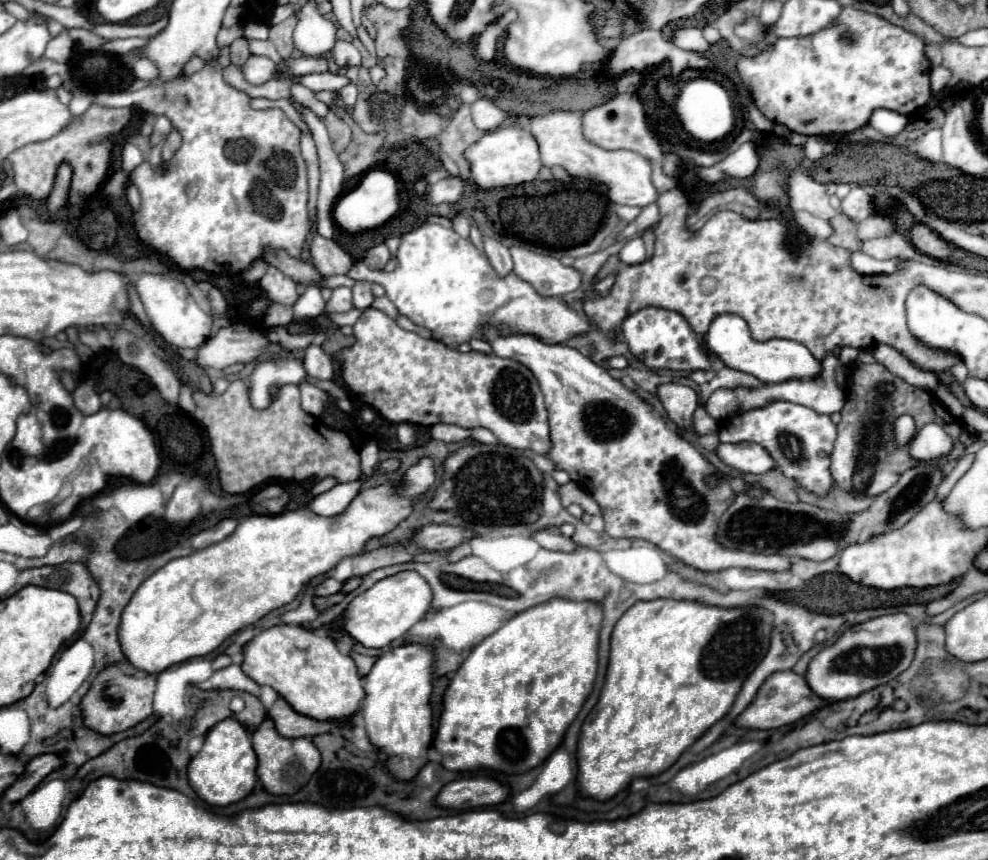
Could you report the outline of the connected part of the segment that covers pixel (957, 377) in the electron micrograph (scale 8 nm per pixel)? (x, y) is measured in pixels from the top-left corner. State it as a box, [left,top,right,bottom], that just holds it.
[947,362,967,386]

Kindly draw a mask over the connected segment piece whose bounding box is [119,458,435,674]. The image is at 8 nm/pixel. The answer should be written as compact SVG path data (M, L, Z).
M423 458L419 464L407 470L401 484L383 484L379 488L361 492L341 516L323 518L307 510L281 512L277 516L251 516L239 524L235 534L229 538L185 558L175 558L137 588L137 594L133 594L129 606L125 606L125 614L121 614L119 644L127 662L145 674L161 674L173 664L183 664L189 658L211 654L231 634L259 622L271 610L289 604L309 580L329 572L341 558L359 554L369 538L383 536L393 530L411 514L417 496L423 494L433 482L433 460Z

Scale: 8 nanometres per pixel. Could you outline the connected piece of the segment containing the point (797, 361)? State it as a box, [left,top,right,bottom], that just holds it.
[707,314,821,384]

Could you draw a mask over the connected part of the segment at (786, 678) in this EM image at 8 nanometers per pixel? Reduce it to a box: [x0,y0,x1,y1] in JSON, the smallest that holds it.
[737,672,823,730]

